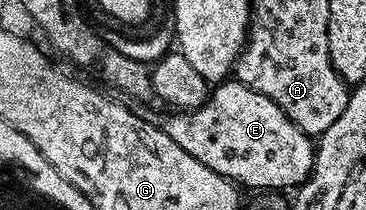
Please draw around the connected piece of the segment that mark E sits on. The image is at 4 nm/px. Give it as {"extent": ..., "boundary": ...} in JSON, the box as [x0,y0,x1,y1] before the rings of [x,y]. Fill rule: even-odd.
{"extent":[160,78,315,189],"boundary":[[[226,78],[216,85],[208,93],[206,100],[198,108],[192,110],[177,110],[165,121],[160,121],[160,128],[191,158],[203,162],[215,174],[226,176],[234,184],[245,188],[289,188],[296,189],[307,179],[313,169],[313,155],[315,153],[314,137],[309,136],[267,94],[259,94],[257,90],[251,90],[243,86],[235,78]]]}

